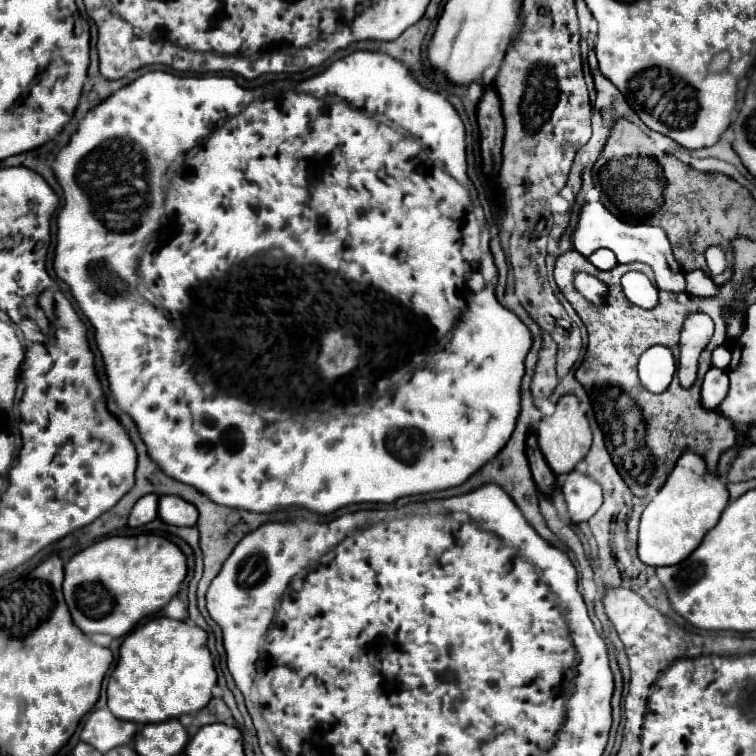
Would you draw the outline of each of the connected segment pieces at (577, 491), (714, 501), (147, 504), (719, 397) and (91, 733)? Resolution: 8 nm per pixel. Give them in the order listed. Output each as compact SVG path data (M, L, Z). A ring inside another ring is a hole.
M571 471L567 475L563 495L565 495L565 503L567 503L573 523L587 521L589 517L595 515L595 511L603 503L601 485L591 481L587 475L579 471Z
M685 451L675 463L667 483L645 507L639 523L639 559L651 567L677 565L681 559L687 559L701 543L701 539L711 531L725 505L729 493L721 479L715 473L707 471L707 465L701 457L691 451Z
M145 495L135 503L135 507L127 519L127 525L141 527L153 519L157 519L157 495Z
M711 367L703 379L701 387L701 407L717 411L729 391L729 377L727 371Z
M95 709L81 731L81 741L105 753L111 751L113 747L129 745L135 733L137 733L135 723L113 717L109 709Z

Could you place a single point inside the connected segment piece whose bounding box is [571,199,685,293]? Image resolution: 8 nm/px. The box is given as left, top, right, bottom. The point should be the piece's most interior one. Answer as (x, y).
(596, 228)

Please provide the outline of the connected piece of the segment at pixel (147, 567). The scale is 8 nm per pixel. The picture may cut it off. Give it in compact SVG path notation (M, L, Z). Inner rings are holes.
M161 535L107 537L69 559L63 593L73 623L85 635L107 633L123 637L143 617L161 611L179 593L185 575L185 555L173 541Z

